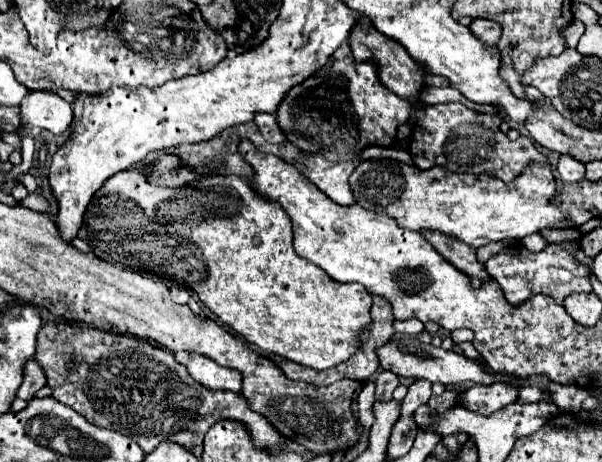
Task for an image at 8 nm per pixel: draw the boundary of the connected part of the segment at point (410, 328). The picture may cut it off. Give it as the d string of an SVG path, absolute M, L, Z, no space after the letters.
M411 318L411 320L405 320L405 322L393 322L393 328L397 330L397 332L401 332L401 334L419 334L421 330L423 330L423 322L421 320L415 320L415 318Z

